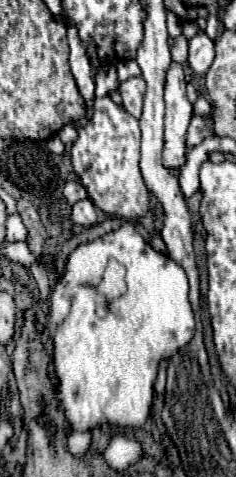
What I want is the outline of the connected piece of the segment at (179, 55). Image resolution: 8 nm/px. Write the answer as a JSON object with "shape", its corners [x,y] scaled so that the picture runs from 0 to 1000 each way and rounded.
{"shape":[[[784,75],[742,80],[733,105],[725,105],[725,126],[733,130],[784,130],[792,126],[792,80]]]}

